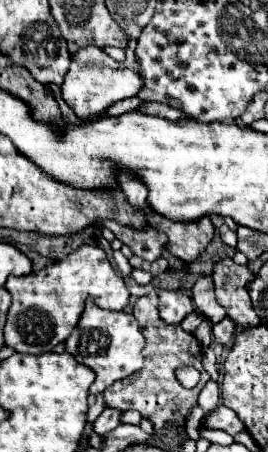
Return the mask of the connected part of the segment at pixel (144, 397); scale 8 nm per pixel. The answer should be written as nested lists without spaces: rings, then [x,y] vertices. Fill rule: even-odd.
[[[148,294],[138,298],[136,302],[136,310],[134,318],[138,320],[138,324],[142,326],[142,334],[146,338],[146,346],[142,350],[144,356],[144,366],[140,372],[132,374],[130,378],[118,380],[116,384],[108,386],[102,396],[104,396],[104,404],[108,408],[126,412],[126,410],[138,410],[142,414],[142,418],[148,418],[154,426],[154,432],[160,436],[166,430],[166,424],[174,424],[180,430],[184,430],[186,420],[192,412],[194,406],[198,406],[198,394],[204,388],[204,384],[210,380],[210,376],[206,374],[206,370],[202,368],[202,346],[196,342],[196,338],[188,332],[184,332],[180,326],[166,326],[160,316],[158,316],[158,296],[156,294]],[[178,366],[192,366],[200,372],[200,382],[192,388],[186,390],[178,384],[174,370]]]

